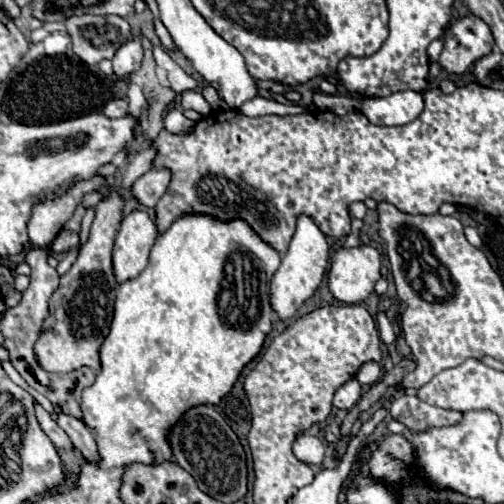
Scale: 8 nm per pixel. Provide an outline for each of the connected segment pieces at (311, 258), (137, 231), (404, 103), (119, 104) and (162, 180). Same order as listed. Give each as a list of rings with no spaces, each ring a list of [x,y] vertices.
[[[300,215],[296,221],[296,231],[294,237],[288,245],[288,251],[282,257],[280,267],[276,269],[276,273],[272,275],[270,281],[270,291],[272,291],[272,307],[278,313],[280,319],[288,319],[292,317],[298,307],[312,297],[312,293],[316,291],[316,287],[320,285],[324,273],[328,267],[328,243],[326,243],[326,235],[318,229],[318,225],[306,217]]]
[[[144,209],[132,211],[122,219],[112,255],[118,283],[138,277],[138,273],[146,267],[148,253],[154,245],[156,235],[156,223]]]
[[[398,91],[388,97],[364,99],[360,111],[374,125],[406,125],[414,121],[424,109],[422,93],[418,91]]]
[[[112,99],[106,107],[104,107],[104,115],[106,117],[124,117],[128,115],[128,101],[124,99]]]
[[[152,169],[146,175],[142,175],[140,179],[136,179],[136,183],[132,185],[134,197],[144,205],[144,207],[154,207],[160,197],[166,193],[168,185],[170,185],[170,169]]]

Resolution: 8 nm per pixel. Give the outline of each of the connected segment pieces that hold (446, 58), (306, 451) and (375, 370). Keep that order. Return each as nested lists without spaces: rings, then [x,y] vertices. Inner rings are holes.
[[[468,13],[448,25],[444,33],[444,51],[438,59],[440,67],[448,73],[466,73],[474,61],[484,57],[494,47],[490,27],[476,15]]]
[[[306,433],[298,435],[292,445],[292,451],[300,461],[304,461],[308,465],[318,465],[324,459],[324,445],[314,435],[306,435]]]
[[[368,361],[366,365],[362,365],[362,369],[360,369],[358,375],[356,375],[356,379],[358,379],[360,383],[364,383],[364,385],[376,383],[378,377],[380,377],[380,365],[378,365],[376,361]]]

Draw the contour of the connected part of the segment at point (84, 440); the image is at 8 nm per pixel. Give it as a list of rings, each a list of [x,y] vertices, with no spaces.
[[[54,405],[54,409],[56,409],[56,413],[58,413],[58,425],[60,425],[60,427],[66,431],[66,435],[72,439],[74,447],[76,447],[90,463],[98,463],[98,461],[100,461],[100,457],[98,457],[98,447],[96,447],[96,441],[94,441],[90,429],[88,429],[82,421],[78,421],[78,419],[74,419],[74,417],[70,417],[70,415],[62,415],[60,407]]]

